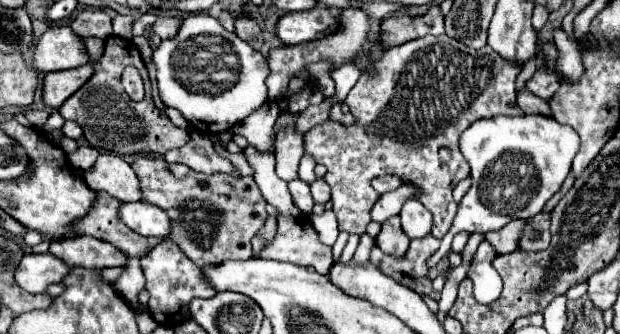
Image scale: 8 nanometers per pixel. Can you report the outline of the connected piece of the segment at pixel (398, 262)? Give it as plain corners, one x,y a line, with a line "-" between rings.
428,234
428,236
420,238
420,240
412,240
410,250
404,256
400,256
400,258
386,256
378,246
374,246
370,262
374,266
378,266
384,274
394,278
396,282
412,288
418,294
430,294
434,300
438,300
440,292
434,292
430,280
426,278
426,272
428,272
426,258
430,256
428,266
432,268
446,256
442,252
436,252
438,246
440,246
440,240
436,240
432,234

